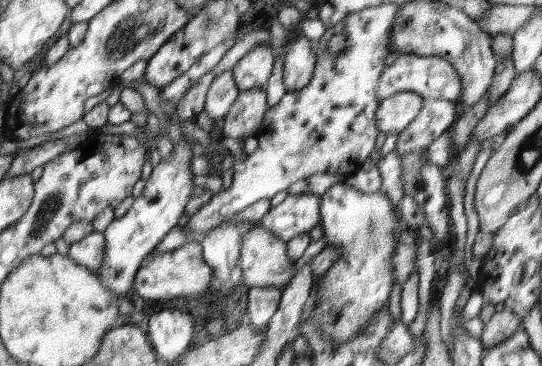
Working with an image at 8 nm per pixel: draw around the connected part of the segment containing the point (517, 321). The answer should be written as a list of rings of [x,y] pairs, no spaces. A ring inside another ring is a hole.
[[[504,309],[495,313],[489,322],[484,324],[484,329],[480,340],[484,348],[493,348],[507,340],[517,330],[523,327],[523,321],[517,316],[517,313]]]

